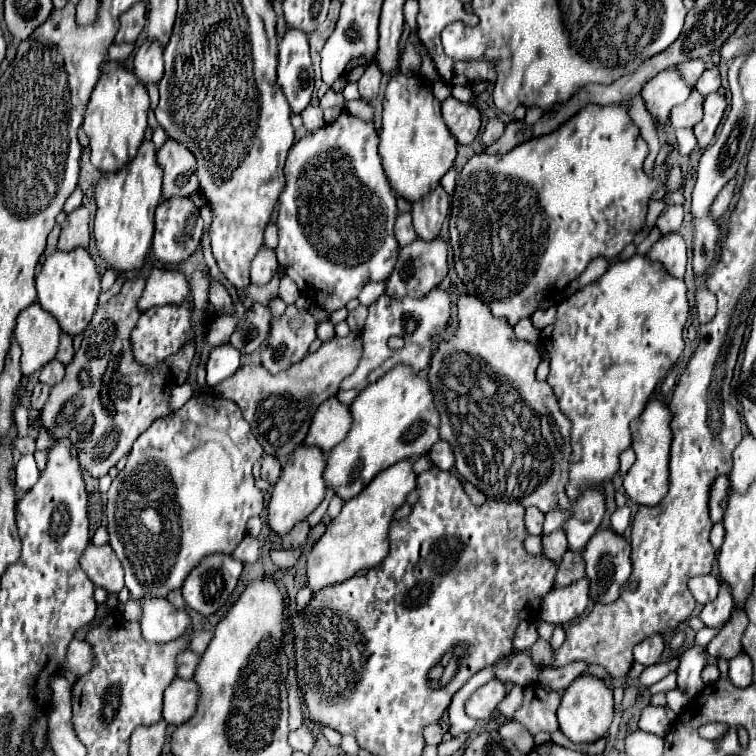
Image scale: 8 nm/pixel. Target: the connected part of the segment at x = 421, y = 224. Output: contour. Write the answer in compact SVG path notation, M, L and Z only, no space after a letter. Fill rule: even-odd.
M437 186L433 192L429 192L429 196L413 202L411 214L417 236L423 240L437 238L447 212L449 212L449 196L443 190L443 186Z

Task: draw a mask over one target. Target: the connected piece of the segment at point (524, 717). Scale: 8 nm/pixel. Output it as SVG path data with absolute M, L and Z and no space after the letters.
M533 684L525 688L525 700L523 706L517 710L515 720L523 724L532 736L539 730L553 732L557 730L557 706L559 706L559 694L557 692L545 692L541 686Z

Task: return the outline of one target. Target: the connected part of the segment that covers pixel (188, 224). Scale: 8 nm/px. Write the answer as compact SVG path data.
M167 198L155 210L155 234L153 234L153 254L165 264L181 264L199 246L203 234L203 220L191 198Z

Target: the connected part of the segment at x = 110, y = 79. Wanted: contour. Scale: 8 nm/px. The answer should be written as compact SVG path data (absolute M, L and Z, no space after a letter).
M113 60L103 64L101 76L93 86L93 92L87 102L87 112L83 118L83 130L89 136L91 164L97 170L117 172L129 160L135 158L137 148L147 130L147 112L149 112L147 88L143 84L137 84L133 72Z

